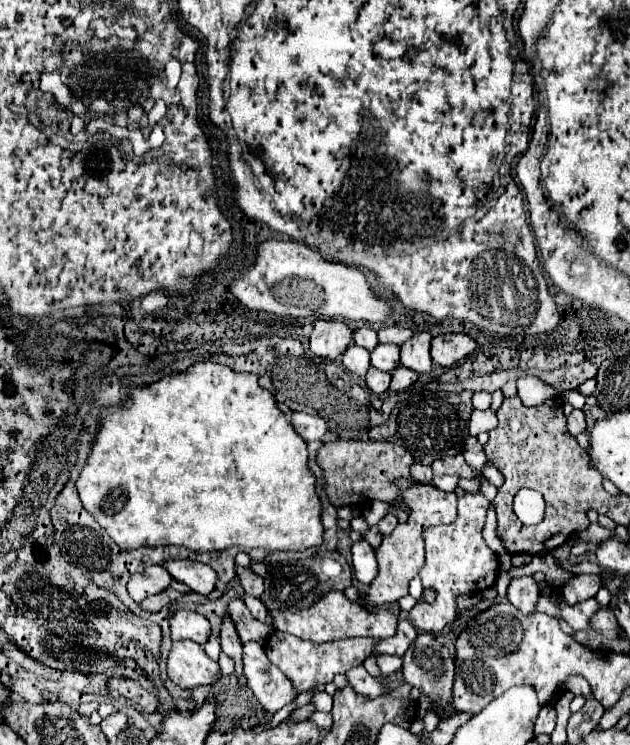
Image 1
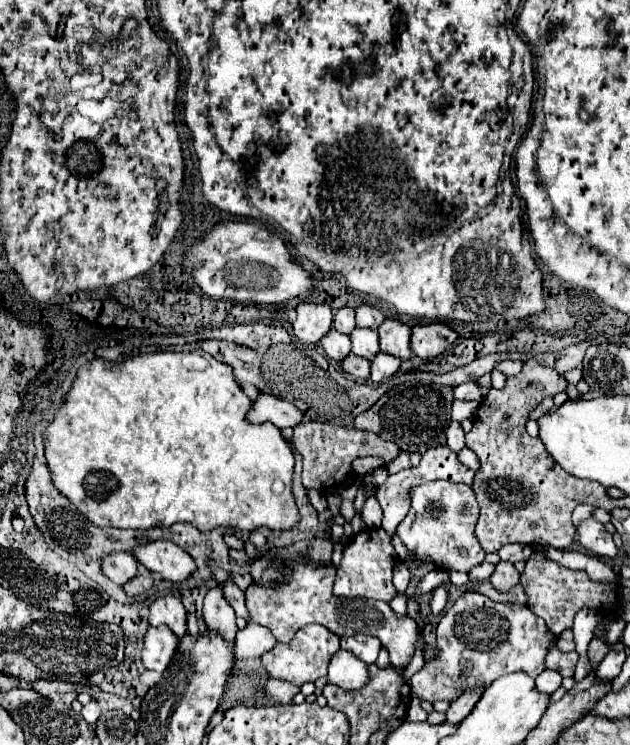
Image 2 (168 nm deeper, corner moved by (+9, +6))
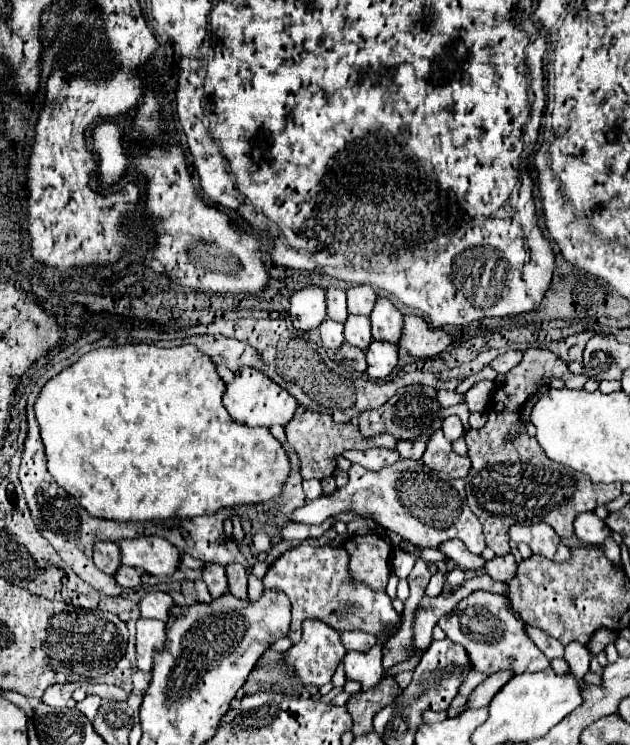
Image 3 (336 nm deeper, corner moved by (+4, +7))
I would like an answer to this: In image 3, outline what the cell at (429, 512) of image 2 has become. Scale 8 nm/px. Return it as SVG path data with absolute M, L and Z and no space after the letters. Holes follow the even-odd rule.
M398 461L382 471L368 471L362 465L352 465L350 481L346 487L336 489L332 497L322 495L316 501L308 501L302 509L290 513L290 519L296 523L310 523L320 525L330 515L340 515L342 511L352 511L360 515L372 515L378 525L388 531L398 533L402 539L438 549L448 539L462 539L464 545L474 553L482 555L484 551L484 537L480 529L478 517L466 505L464 493L464 479L442 479L440 473L420 467L420 461Z

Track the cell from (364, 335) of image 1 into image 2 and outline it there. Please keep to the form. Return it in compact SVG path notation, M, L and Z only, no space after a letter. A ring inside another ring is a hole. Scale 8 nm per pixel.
M347 306L335 310L335 314L333 314L333 328L337 332L349 334L349 330L355 328L355 310L347 308Z

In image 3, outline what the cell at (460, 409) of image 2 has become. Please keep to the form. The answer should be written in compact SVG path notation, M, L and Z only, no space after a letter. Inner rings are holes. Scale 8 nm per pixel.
M438 391L438 397L444 403L444 407L452 407L452 405L458 405L458 403L466 403L464 395L460 395L456 391Z

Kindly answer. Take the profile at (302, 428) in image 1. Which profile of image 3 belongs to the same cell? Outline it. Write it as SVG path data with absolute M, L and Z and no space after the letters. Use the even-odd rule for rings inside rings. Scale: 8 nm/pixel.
M246 367L246 369L240 369L236 373L234 381L226 385L224 407L228 409L230 417L240 425L246 425L246 427L272 427L274 423L276 425L286 425L290 421L290 417L294 417L294 411L296 411L298 403L286 389L282 389L280 385L270 381L264 373Z

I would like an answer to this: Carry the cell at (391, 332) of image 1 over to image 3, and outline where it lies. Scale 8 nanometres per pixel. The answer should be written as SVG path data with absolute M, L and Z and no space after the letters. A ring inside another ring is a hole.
M358 285L346 291L348 295L348 313L350 315L370 315L376 305L376 291L368 285Z

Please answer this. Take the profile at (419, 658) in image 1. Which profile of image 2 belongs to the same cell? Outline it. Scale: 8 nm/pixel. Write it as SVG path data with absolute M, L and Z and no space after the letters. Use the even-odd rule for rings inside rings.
M307 558L291 560L291 576L283 586L263 586L251 584L245 590L247 610L251 622L267 626L279 642L291 642L295 632L305 624L321 624L335 632L337 636L353 636L353 634L371 634L381 640L383 648L387 648L393 666L407 666L415 652L417 642L417 622L407 616L397 616L389 608L387 602L365 600L365 598L337 598L333 596L335 566L333 562L313 562Z

